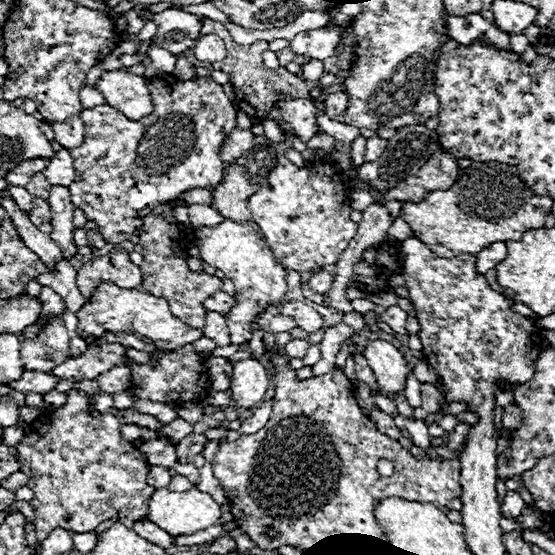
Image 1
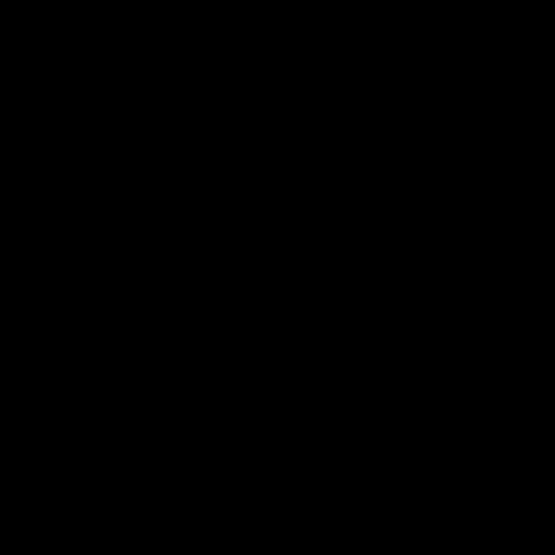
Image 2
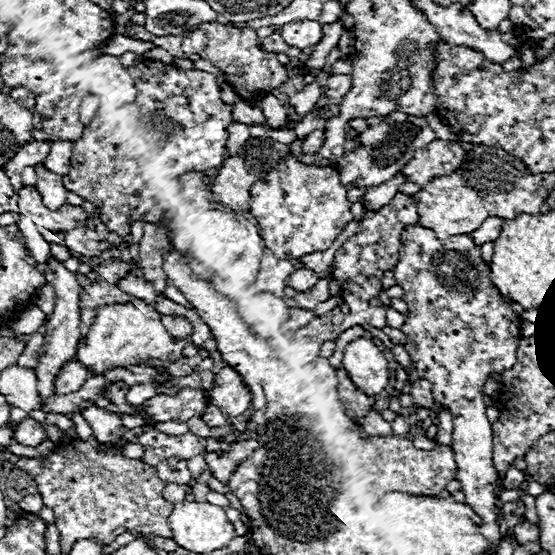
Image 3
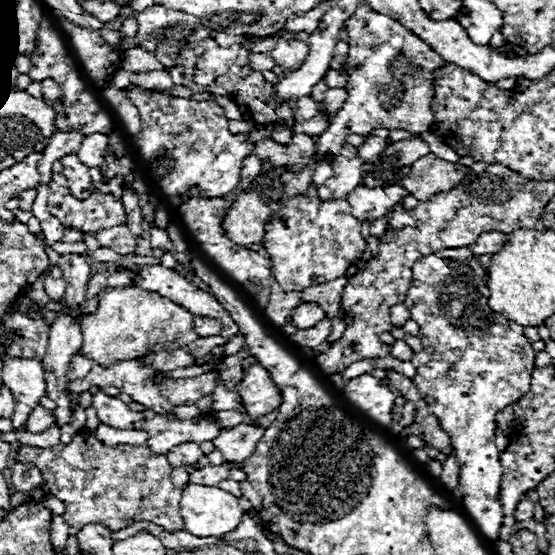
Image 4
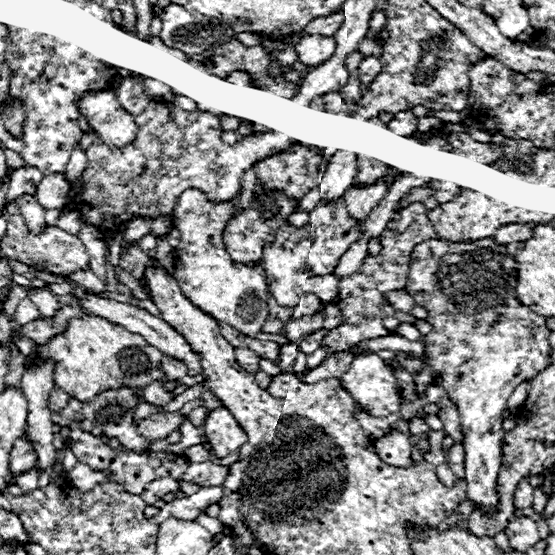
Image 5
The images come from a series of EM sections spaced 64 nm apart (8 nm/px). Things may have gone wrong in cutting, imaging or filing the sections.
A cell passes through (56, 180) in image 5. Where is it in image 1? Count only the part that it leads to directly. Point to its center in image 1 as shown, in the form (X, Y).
(62, 172)

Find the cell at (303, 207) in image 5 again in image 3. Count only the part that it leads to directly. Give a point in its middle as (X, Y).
(315, 138)

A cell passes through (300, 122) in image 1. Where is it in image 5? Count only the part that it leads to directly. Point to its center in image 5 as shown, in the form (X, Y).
(334, 102)

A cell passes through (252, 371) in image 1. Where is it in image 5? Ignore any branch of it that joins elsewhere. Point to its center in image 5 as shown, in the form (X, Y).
(223, 433)

